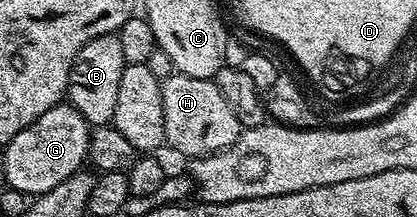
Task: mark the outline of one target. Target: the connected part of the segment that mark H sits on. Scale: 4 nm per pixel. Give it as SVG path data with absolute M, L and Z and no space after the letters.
M172 72L171 76L161 81L161 107L165 107L165 142L177 152L184 153L187 159L207 157L229 147L239 138L241 126L237 115L233 115L233 107L225 103L225 95L221 95L214 80L193 79L184 73Z

